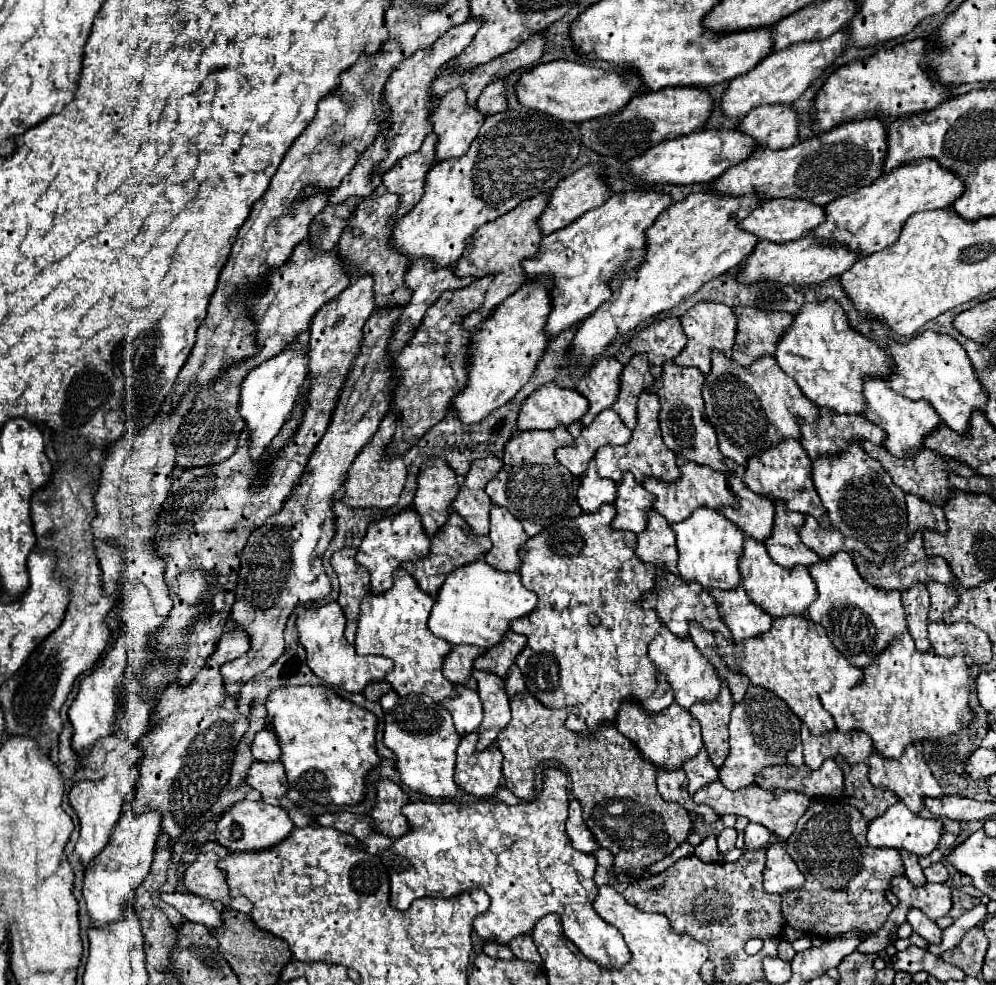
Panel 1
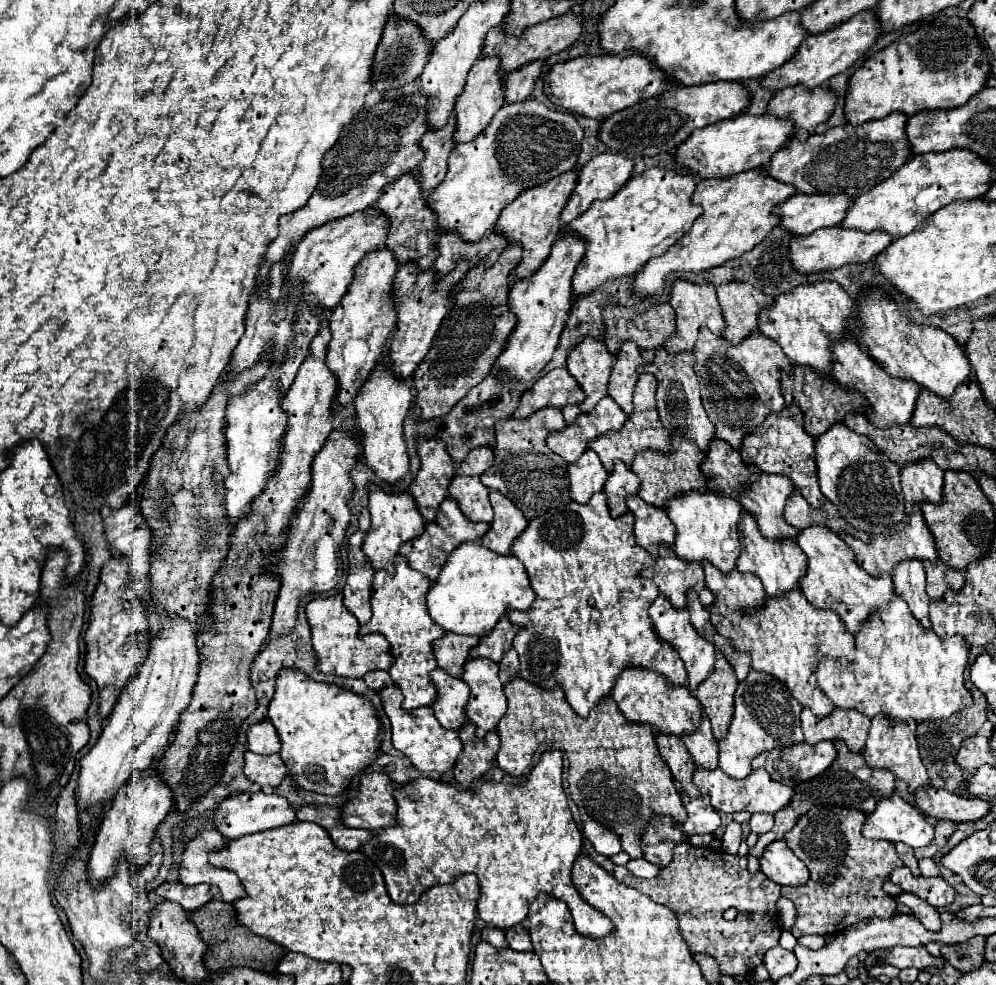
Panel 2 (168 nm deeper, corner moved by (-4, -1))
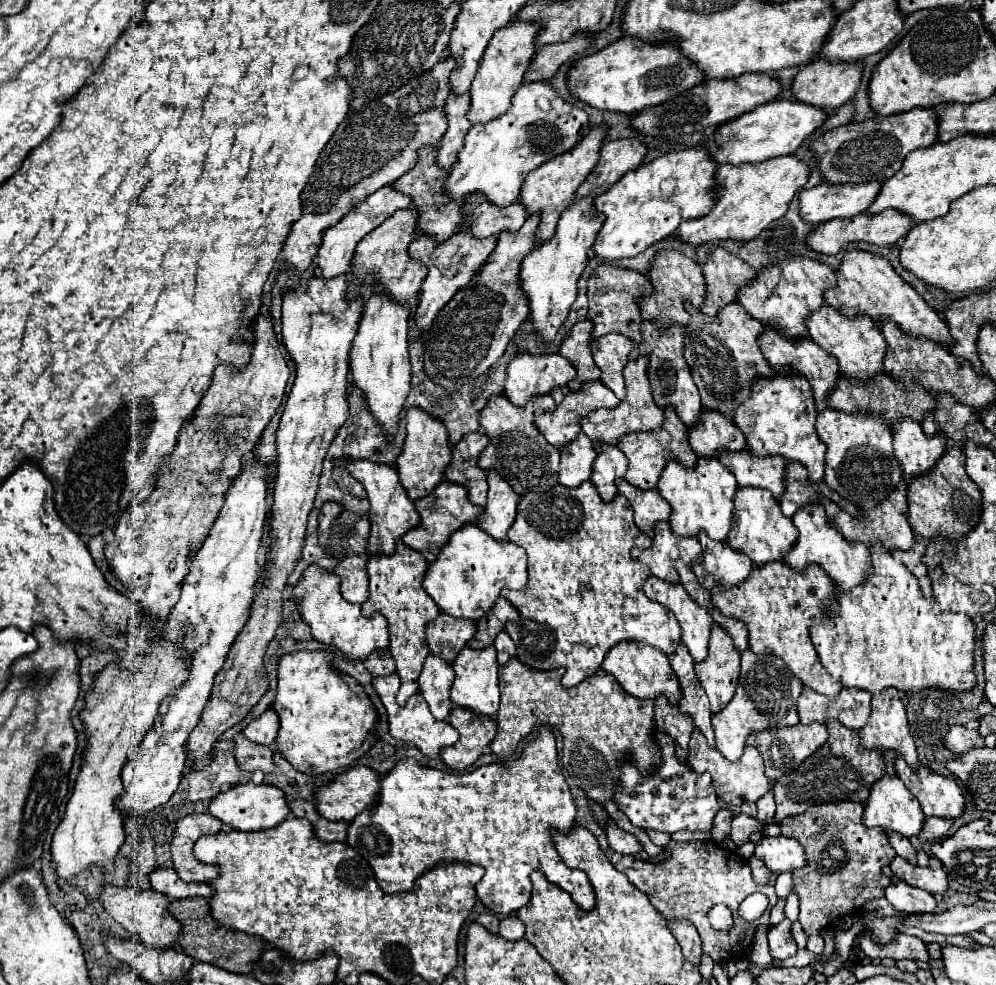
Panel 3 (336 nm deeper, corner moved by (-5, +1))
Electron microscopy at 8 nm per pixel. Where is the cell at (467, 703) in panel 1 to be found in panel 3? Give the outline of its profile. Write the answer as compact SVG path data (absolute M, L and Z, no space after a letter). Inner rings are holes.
M429 653L419 675L419 693L425 697L435 719L447 719L453 709L449 689L453 683L453 667Z

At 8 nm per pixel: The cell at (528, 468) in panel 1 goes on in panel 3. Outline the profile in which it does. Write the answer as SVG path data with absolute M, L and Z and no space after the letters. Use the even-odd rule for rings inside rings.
M491 395L479 415L479 423L489 435L489 445L479 455L479 467L497 469L497 473L503 475L503 479L507 479L519 495L523 495L523 491L531 491L531 487L539 487L539 491L543 491L543 487L557 485L559 449L547 443L533 423L535 415L553 409L555 401L551 395L531 397L523 407L513 405L505 395Z

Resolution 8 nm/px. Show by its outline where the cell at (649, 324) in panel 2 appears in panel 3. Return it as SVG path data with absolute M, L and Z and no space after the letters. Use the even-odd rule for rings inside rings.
M597 265L593 273L587 279L587 297L589 297L589 317L593 321L593 337L603 337L607 333L621 333L627 335L633 343L641 343L641 331L639 325L643 321L639 313L639 299L649 295L651 283L645 275L641 275L635 269L621 269L621 267L611 267L611 265Z

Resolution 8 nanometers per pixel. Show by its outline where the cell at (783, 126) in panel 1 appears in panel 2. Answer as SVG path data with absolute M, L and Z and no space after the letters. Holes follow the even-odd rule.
M822 85L822 89L782 89L782 93L776 93L766 113L792 121L794 131L808 131L814 133L814 129L828 121L836 105L836 95L828 91L828 87Z

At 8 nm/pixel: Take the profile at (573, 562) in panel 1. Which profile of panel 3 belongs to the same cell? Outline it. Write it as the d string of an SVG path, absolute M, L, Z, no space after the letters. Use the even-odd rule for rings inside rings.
M583 481L575 489L557 485L541 493L527 491L519 499L517 517L509 527L507 539L521 545L529 555L529 581L525 591L501 591L519 611L517 629L511 629L511 623L507 623L505 631L517 645L517 657L529 667L541 671L565 667L563 685L575 687L601 667L607 651L619 641L645 641L667 655L677 649L681 629L677 627L675 615L671 615L667 607L647 599L641 589L651 571L643 563L631 559L631 549L647 549L651 547L651 539L635 525L633 507L623 495L617 493L613 501L605 503L599 499L591 481Z

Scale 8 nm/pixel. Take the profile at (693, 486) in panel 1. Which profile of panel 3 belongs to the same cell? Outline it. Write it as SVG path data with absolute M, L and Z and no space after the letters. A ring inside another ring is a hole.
M671 407L663 409L665 411L665 421L661 425L661 429L655 429L655 431L635 431L635 433L627 433L619 439L619 449L627 455L629 459L629 465L627 465L627 471L625 471L625 479L639 487L639 489L655 489L657 485L657 479L665 467L665 463L669 459L675 459L675 461L681 461L689 467L695 465L697 461L697 455L695 451L689 447L689 439L687 439L687 425L675 415L675 411L671 411Z

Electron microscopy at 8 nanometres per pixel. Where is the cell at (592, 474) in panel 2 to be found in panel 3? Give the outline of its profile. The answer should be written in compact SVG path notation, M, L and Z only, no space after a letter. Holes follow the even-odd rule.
M579 433L571 443L559 449L559 483L565 487L579 487L579 483L591 477L591 463L595 461L595 449L587 435Z

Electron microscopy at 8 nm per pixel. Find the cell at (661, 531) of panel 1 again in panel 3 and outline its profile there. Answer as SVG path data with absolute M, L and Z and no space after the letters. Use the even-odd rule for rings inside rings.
M617 479L617 489L621 495L625 495L635 511L635 523L641 531L649 531L657 521L667 521L669 519L669 503L659 495L659 491L649 489L643 491L625 479Z

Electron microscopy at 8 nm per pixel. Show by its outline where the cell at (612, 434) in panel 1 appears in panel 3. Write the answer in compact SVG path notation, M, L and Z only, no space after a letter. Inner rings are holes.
M599 381L583 383L577 391L571 391L551 413L543 413L535 419L535 425L539 433L555 447L567 445L571 439L577 437L581 431L581 419L583 415L589 415L591 411L599 407L615 407L619 405L619 399L603 387Z

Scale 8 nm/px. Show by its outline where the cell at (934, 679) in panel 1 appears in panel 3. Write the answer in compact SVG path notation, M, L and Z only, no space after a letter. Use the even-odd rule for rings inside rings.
M871 539L869 541L869 553L871 553L871 573L867 577L867 581L863 581L861 585L857 585L855 589L851 589L849 593L843 593L835 583L835 601L837 601L837 611L831 613L831 615L821 615L819 619L811 619L811 627L809 627L809 633L811 633L811 642L815 645L817 653L819 653L819 659L823 663L823 667L827 667L827 671L833 675L839 675L841 677L841 683L843 687L859 687L859 689L865 689L869 693L875 693L875 691L883 691L883 687L897 687L899 691L905 691L907 695L919 691L919 689L925 689L925 687L941 687L941 689L953 689L953 691L967 691L975 685L975 625L973 621L969 619L969 615L965 613L945 613L939 609L937 601L931 597L927 599L919 587L919 581L917 577L887 549L883 547L881 541L877 539Z

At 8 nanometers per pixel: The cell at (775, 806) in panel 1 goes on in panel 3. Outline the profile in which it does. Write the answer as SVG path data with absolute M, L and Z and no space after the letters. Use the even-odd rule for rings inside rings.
M695 729L691 733L691 741L689 741L689 763L695 771L699 773L711 773L713 777L713 787L717 791L717 797L729 805L729 807L739 807L745 801L757 801L761 795L765 795L773 783L769 779L765 779L763 773L763 757L759 755L759 751L755 747L745 747L743 755L737 761L727 761L715 747L707 745L707 739L699 733L699 729Z

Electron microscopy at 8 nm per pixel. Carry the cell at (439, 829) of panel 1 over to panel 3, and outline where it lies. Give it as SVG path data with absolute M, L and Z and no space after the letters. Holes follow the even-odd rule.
M539 727L539 733L529 741L519 759L481 765L471 773L447 773L431 767L423 767L413 757L397 761L397 765L379 781L379 799L373 807L357 815L347 829L347 845L359 851L371 865L379 887L387 893L401 893L413 889L413 883L427 869L439 861L467 861L481 865L485 875L477 883L477 897L495 915L511 915L525 907L531 897L529 875L541 869L547 879L567 891L581 909L591 909L595 895L587 875L579 869L571 869L559 857L551 827L567 833L575 825L575 803L569 785L557 765L555 735L547 727Z

